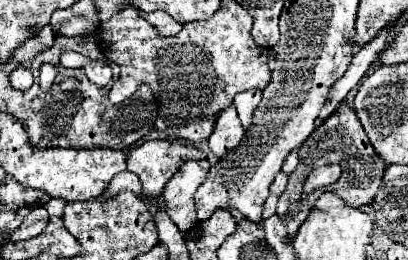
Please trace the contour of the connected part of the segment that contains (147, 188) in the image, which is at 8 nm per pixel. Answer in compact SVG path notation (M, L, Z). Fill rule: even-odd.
M147 140L141 146L135 146L127 154L127 170L137 174L143 192L149 196L159 196L163 192L163 184L179 170L181 162L189 158L207 158L205 152L169 140Z

